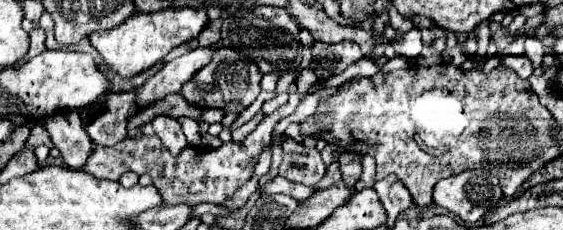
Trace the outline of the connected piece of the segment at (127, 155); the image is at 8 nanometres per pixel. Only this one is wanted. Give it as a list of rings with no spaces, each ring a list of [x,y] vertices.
[[[297,93],[291,94],[287,104],[283,104],[277,112],[269,114],[263,118],[263,122],[245,138],[245,142],[233,144],[227,142],[215,150],[205,150],[205,148],[193,148],[187,146],[179,156],[171,156],[171,152],[159,142],[159,138],[153,136],[127,136],[125,140],[117,142],[115,146],[101,146],[93,142],[91,154],[81,168],[87,174],[93,174],[97,178],[107,178],[107,180],[119,180],[121,174],[125,172],[135,172],[135,174],[149,174],[153,178],[153,186],[159,190],[163,198],[163,206],[177,206],[177,204],[189,204],[195,206],[199,202],[213,202],[213,204],[223,204],[227,196],[231,196],[239,186],[243,186],[251,174],[253,166],[259,158],[259,154],[271,144],[271,132],[273,126],[291,115],[299,104],[301,98]]]

